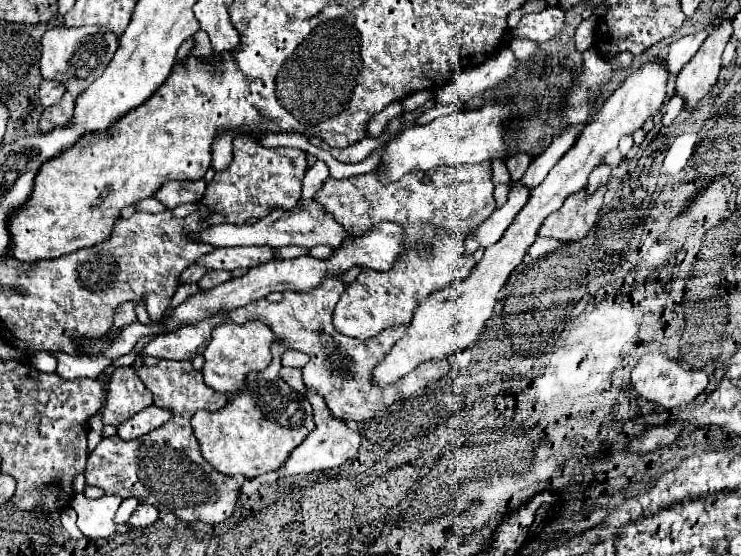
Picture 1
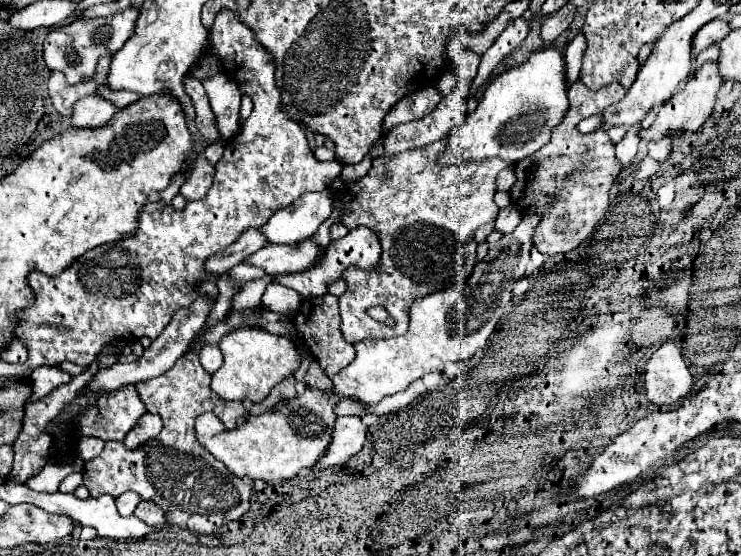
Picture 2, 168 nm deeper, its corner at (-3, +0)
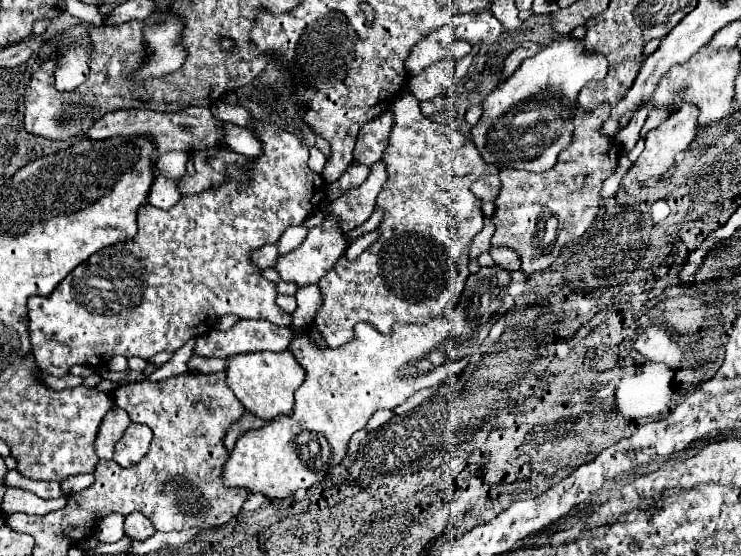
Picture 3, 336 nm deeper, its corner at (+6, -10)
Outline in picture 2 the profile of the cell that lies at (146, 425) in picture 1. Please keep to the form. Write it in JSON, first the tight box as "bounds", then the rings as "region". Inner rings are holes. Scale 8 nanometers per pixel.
{"bounds":[125,413,161,449],"region":[[[145,413],[139,421],[137,421],[137,425],[127,433],[127,437],[125,437],[125,447],[127,449],[135,449],[135,447],[139,447],[139,445],[143,445],[145,441],[149,441],[149,439],[153,439],[153,437],[157,437],[159,433],[161,433],[161,417],[159,415],[153,415],[153,413]]]}

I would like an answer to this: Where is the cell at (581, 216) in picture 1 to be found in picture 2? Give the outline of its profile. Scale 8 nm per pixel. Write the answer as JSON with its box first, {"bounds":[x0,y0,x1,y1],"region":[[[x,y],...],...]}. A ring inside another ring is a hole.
{"bounds":[511,79,625,255],"region":[[[579,79],[569,87],[569,109],[563,121],[553,129],[551,141],[535,151],[531,157],[515,165],[515,185],[511,187],[511,199],[523,213],[539,211],[541,223],[535,227],[533,245],[545,255],[569,253],[581,245],[595,229],[599,219],[609,207],[609,189],[617,179],[621,165],[615,161],[615,147],[607,133],[581,135],[575,127],[581,119],[601,115],[609,105],[625,97],[625,89],[619,83],[605,85],[603,89],[587,89]],[[557,195],[553,201],[551,197]]]}

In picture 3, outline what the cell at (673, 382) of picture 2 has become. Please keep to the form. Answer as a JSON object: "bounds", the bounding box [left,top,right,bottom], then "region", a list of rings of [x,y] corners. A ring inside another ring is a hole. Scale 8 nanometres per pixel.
{"bounds":[634,327,684,369],"region":[[[648,327],[634,343],[634,349],[644,355],[646,359],[666,363],[672,369],[680,369],[684,355],[682,349],[670,341],[670,351],[668,351],[668,333],[662,327]]]}

